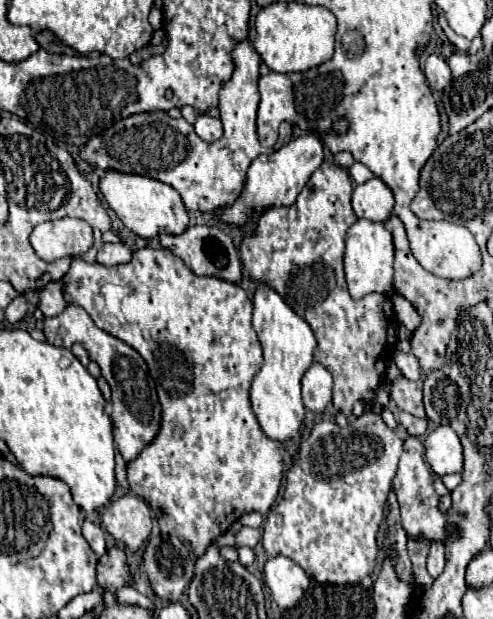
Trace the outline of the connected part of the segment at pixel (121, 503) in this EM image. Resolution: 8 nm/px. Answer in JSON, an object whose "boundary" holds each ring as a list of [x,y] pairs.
{"boundary":[[[124,494],[100,514],[100,526],[128,552],[138,552],[152,530],[152,512],[144,498]]]}

